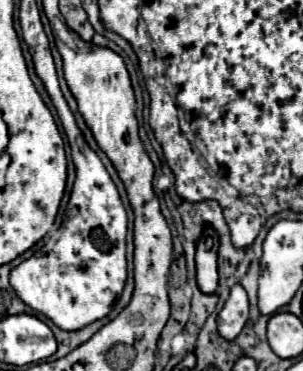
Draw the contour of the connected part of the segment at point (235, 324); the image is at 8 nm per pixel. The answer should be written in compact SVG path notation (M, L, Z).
M236 285L232 287L230 299L226 301L224 309L218 313L218 333L224 339L232 341L240 335L246 321L248 321L248 297L246 291L240 285Z

